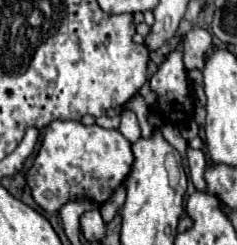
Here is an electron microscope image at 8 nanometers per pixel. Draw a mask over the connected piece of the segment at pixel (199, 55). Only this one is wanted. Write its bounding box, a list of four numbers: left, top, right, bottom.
[183,27,213,71]

